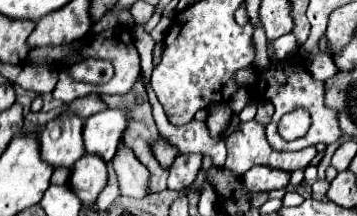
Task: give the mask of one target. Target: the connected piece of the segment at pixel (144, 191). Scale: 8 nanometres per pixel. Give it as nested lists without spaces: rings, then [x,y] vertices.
[[[124,141],[118,145],[112,165],[118,175],[120,195],[134,197],[134,199],[142,199],[142,197],[150,195],[150,191],[148,191],[150,171],[146,171],[146,167],[142,167],[142,163],[134,155],[134,151],[130,151],[130,147],[126,147]]]

